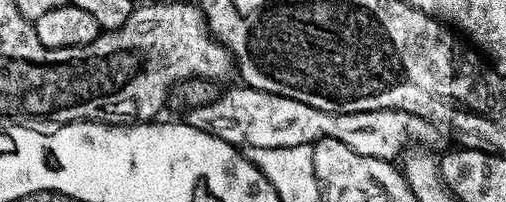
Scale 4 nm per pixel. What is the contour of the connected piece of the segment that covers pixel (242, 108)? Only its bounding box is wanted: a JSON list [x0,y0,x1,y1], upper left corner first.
[185,86,440,161]

